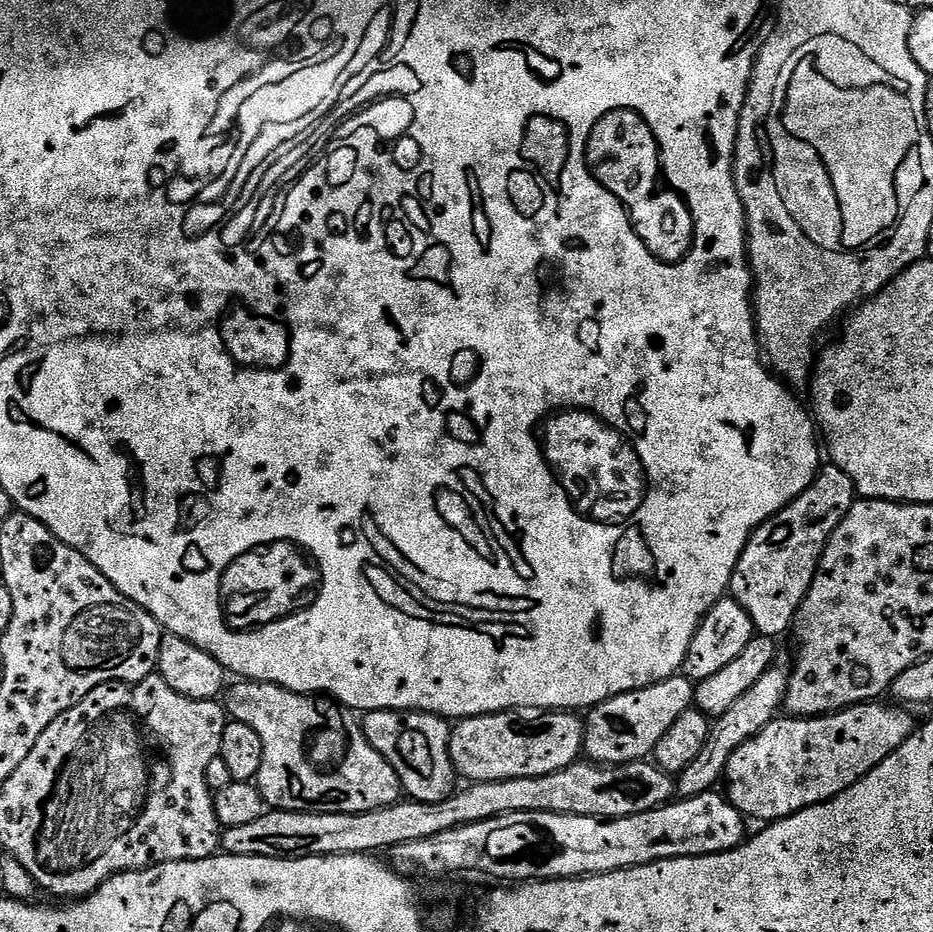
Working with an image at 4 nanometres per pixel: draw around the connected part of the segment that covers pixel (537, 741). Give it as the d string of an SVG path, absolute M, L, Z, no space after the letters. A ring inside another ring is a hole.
M514 708L511 712L471 716L451 725L449 754L457 777L464 779L465 776L465 781L474 784L545 776L568 768L581 759L584 751L584 726L585 721L577 713L554 712L547 708Z

